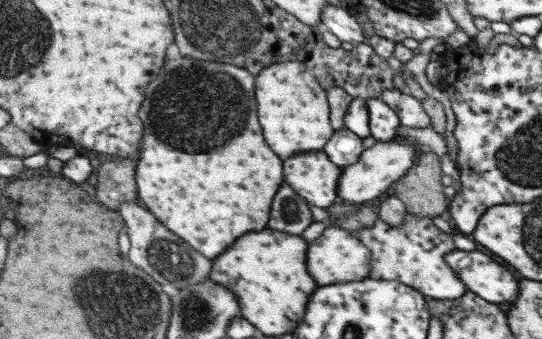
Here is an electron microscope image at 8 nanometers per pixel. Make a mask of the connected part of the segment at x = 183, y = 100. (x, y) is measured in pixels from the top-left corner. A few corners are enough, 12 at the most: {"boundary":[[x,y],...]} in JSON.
{"boundary":[[169,60],[139,194],[211,258],[267,228],[283,160],[249,69]]}

